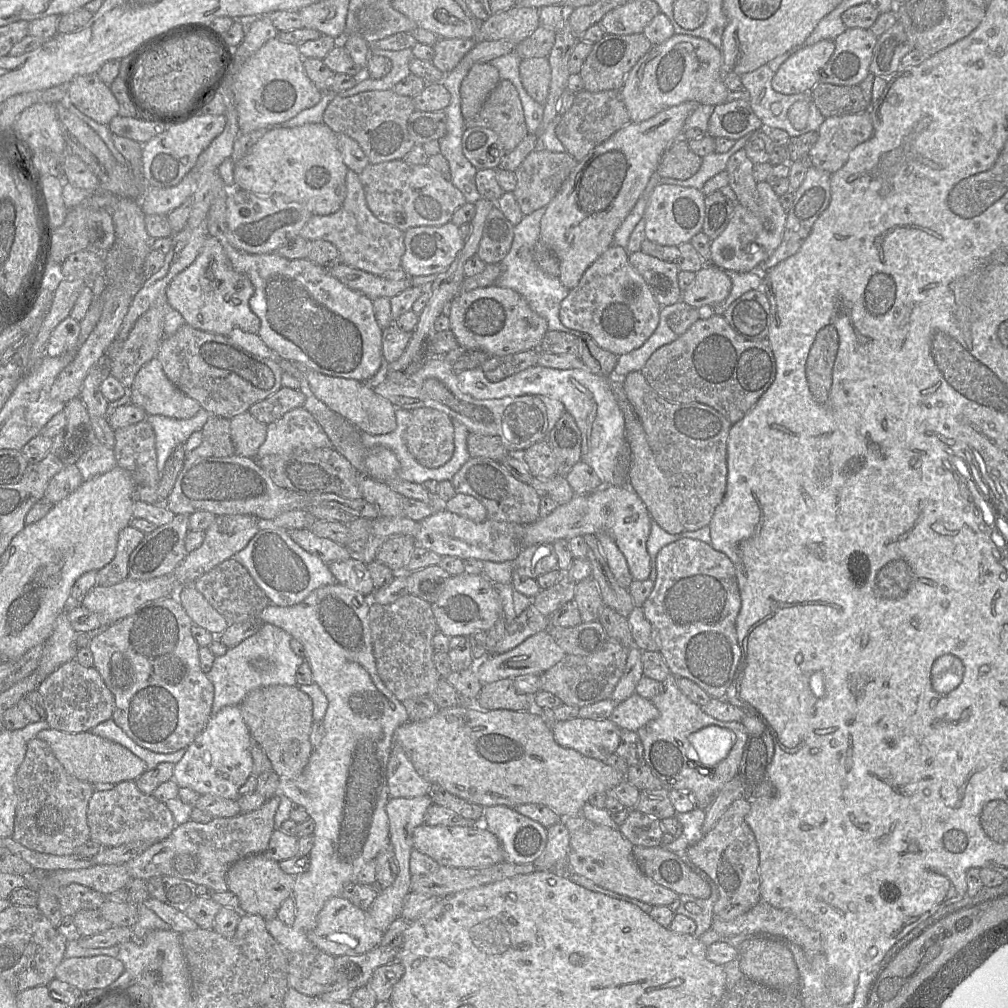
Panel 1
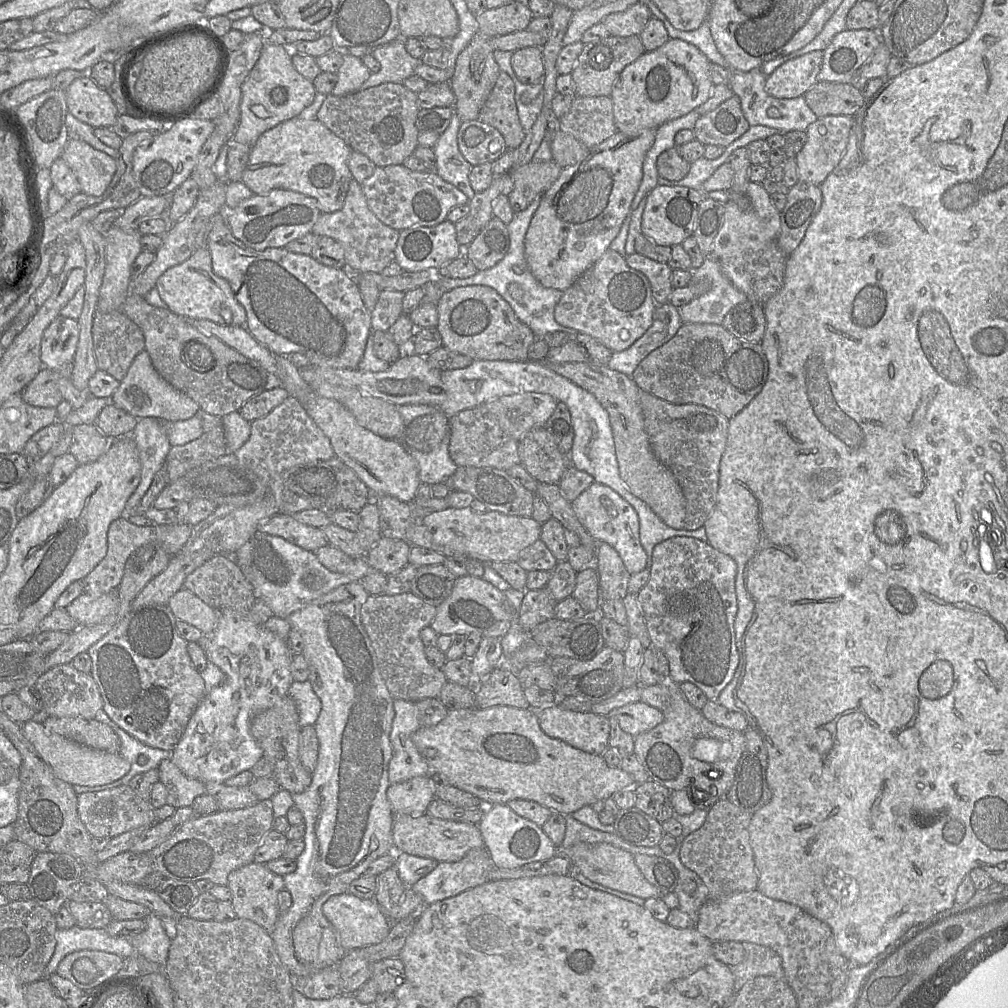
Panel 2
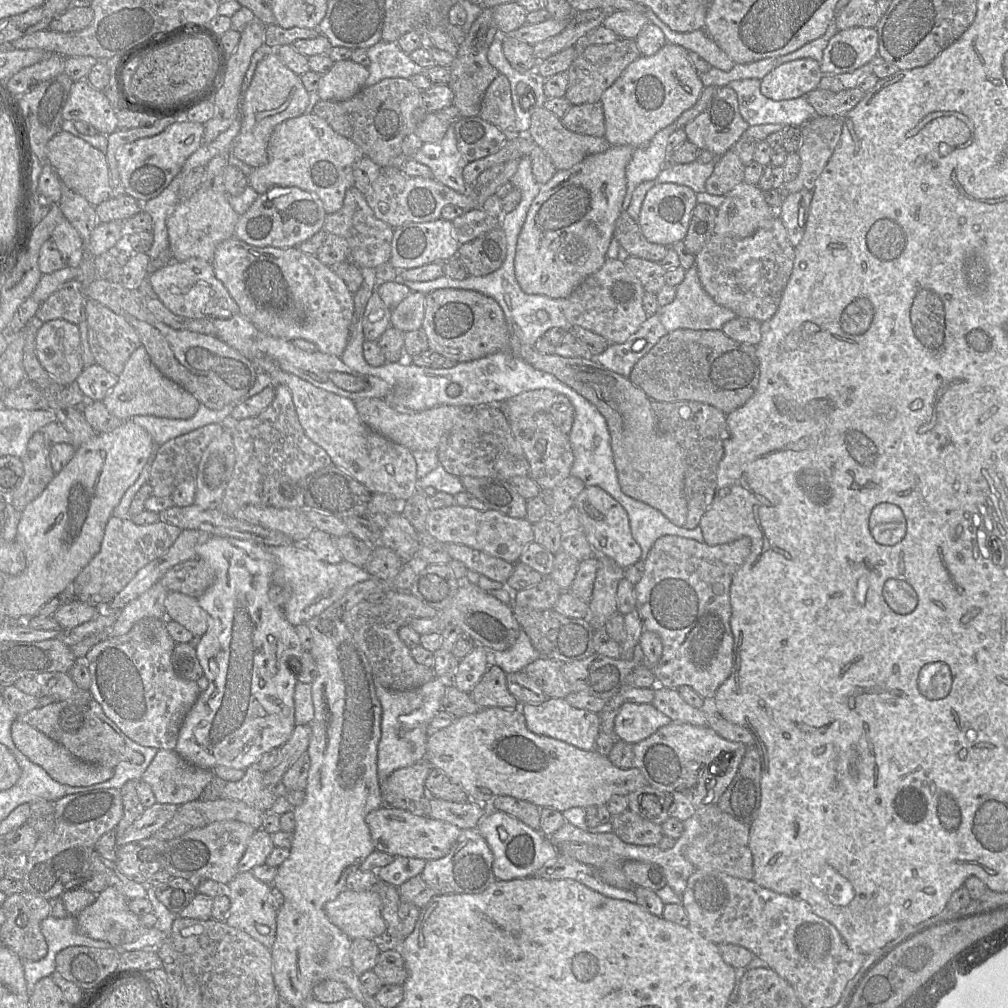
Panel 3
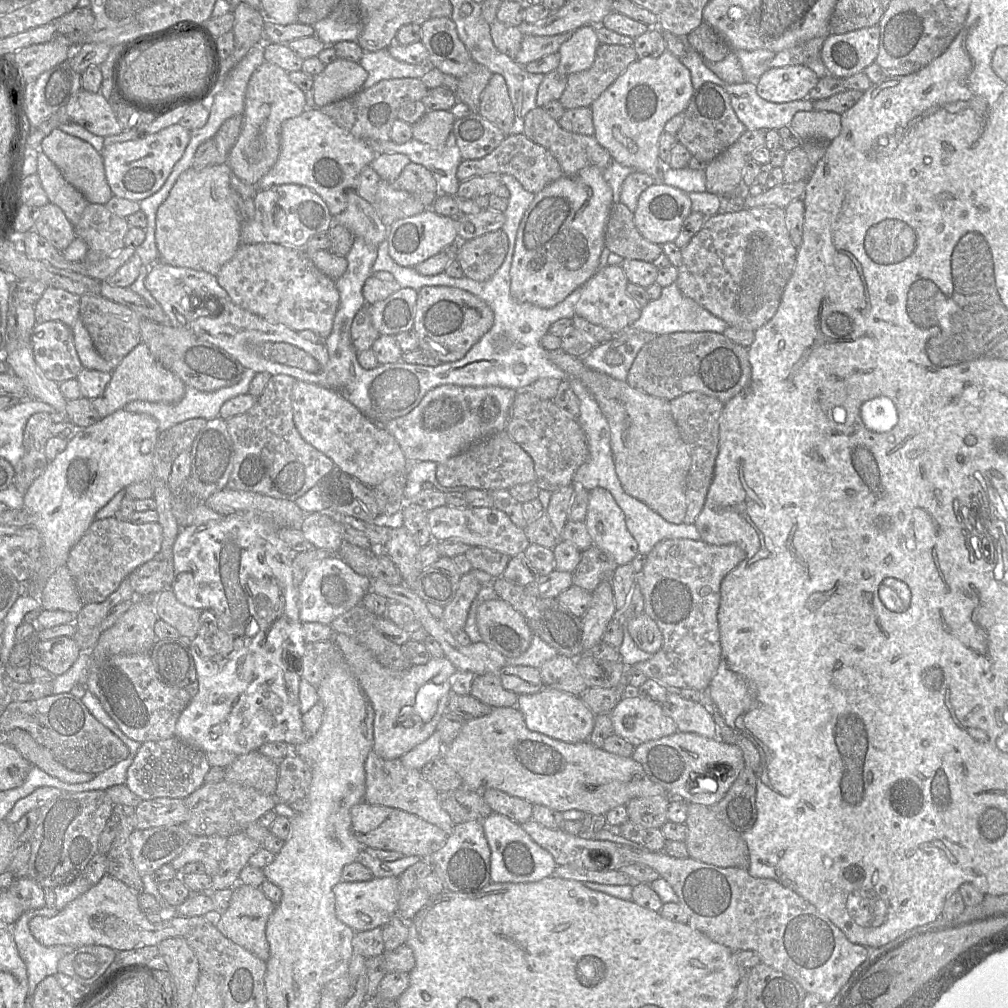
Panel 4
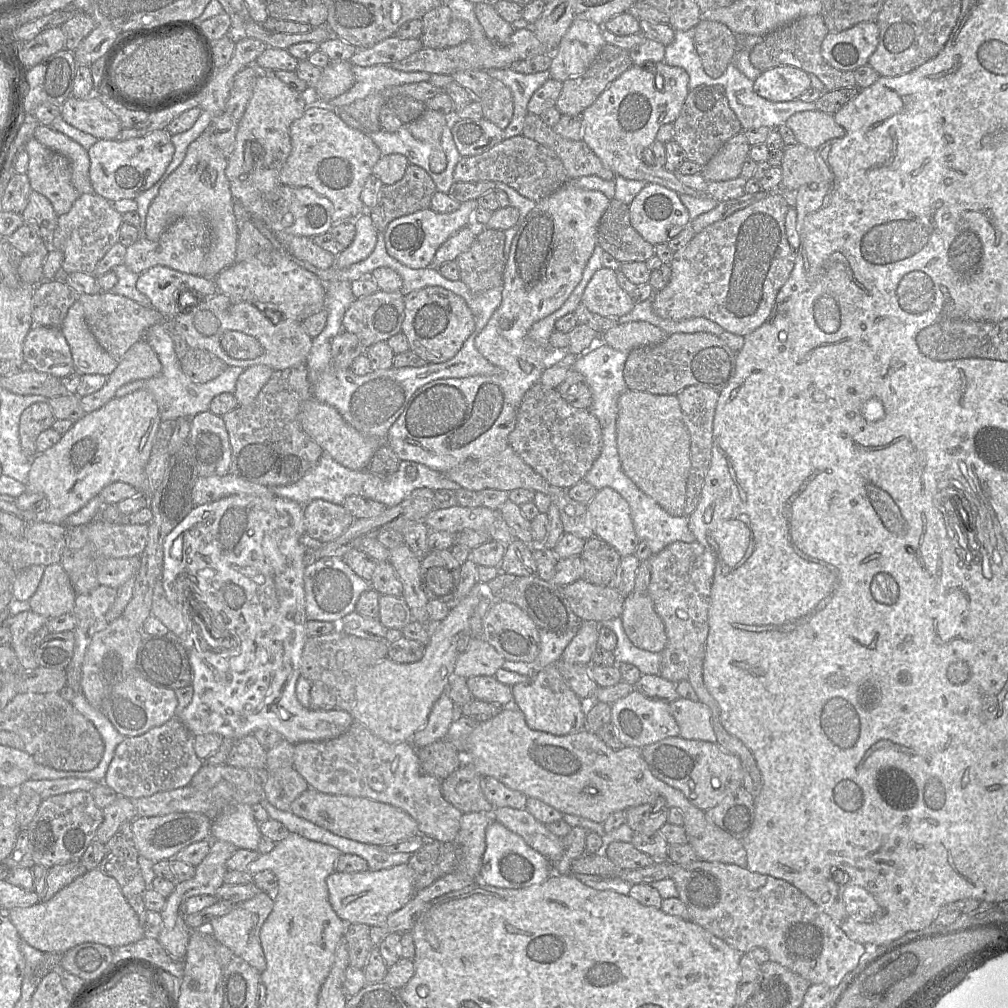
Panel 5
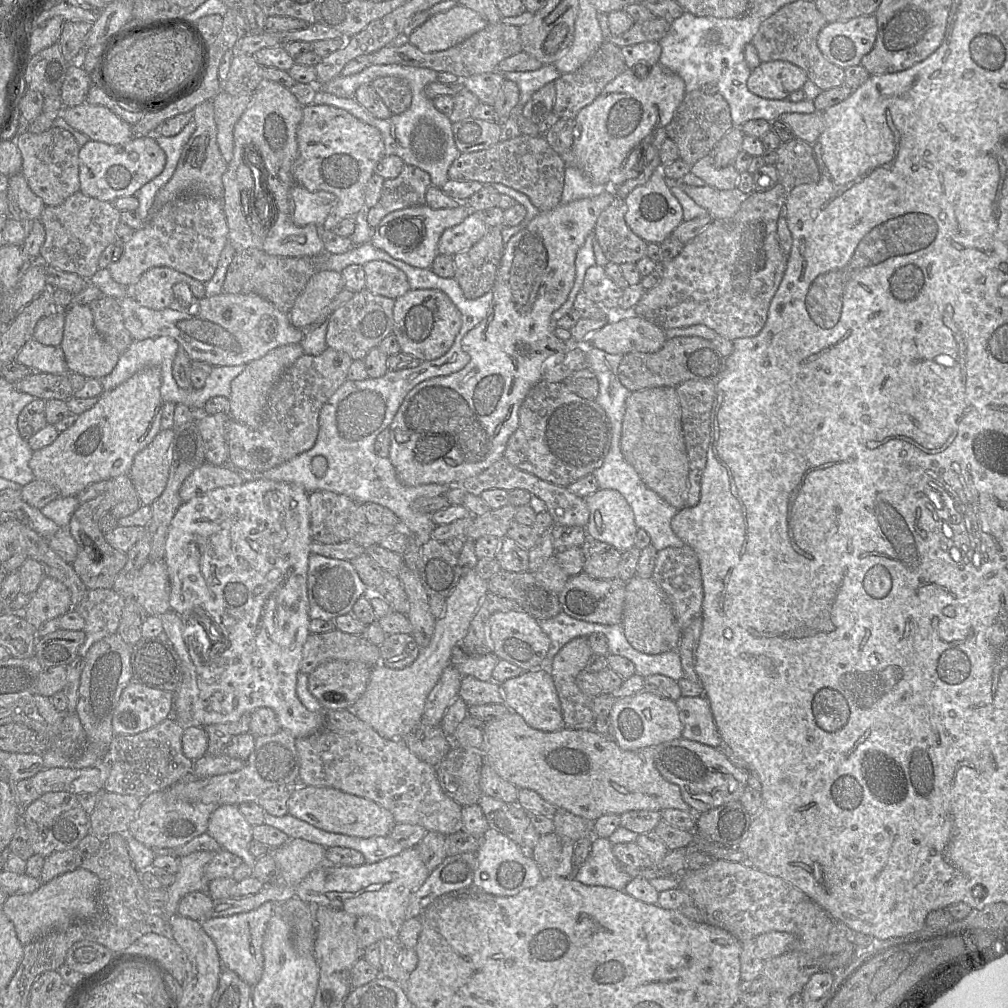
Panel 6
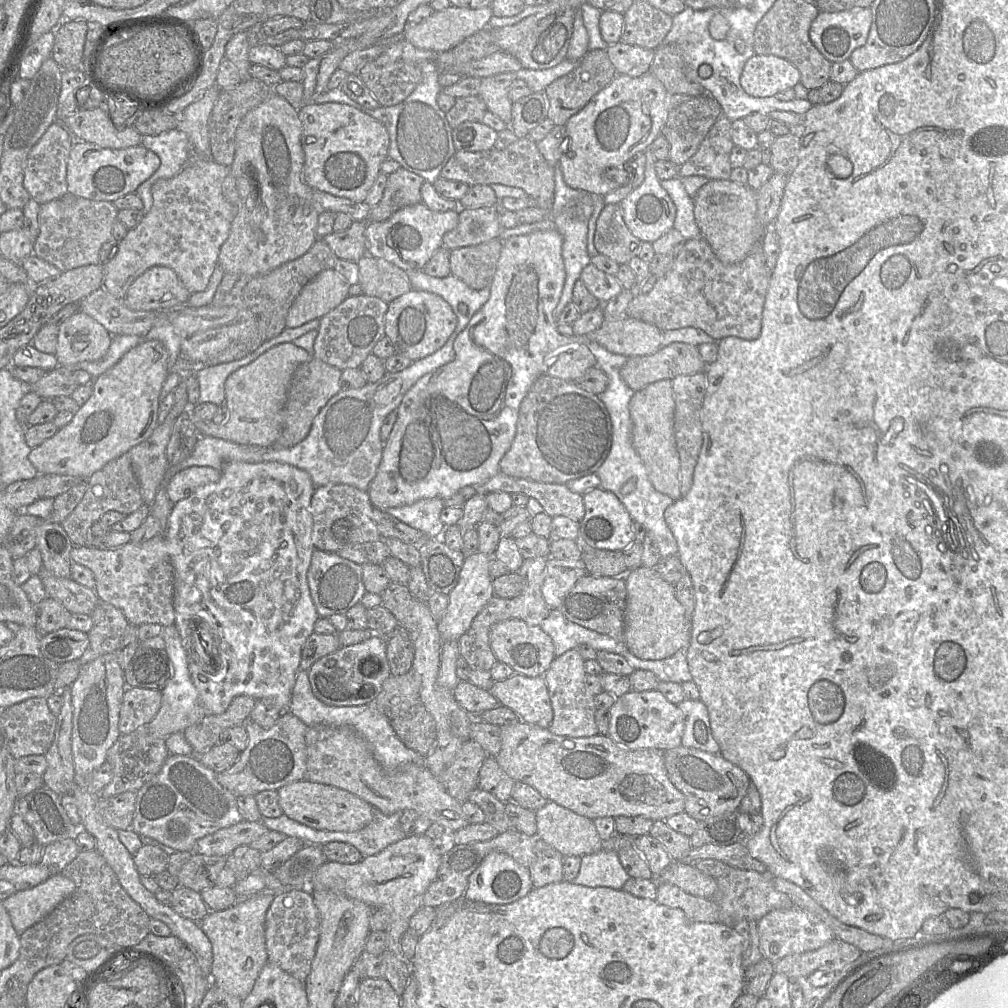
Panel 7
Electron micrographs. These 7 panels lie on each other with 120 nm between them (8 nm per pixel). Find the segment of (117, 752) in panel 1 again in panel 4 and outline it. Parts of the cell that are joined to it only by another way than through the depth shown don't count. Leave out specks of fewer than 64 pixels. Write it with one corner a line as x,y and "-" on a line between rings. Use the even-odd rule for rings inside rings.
16,728
7,733
12,745
27,761
47,774
69,784
88,782
96,775
69,770
52,753
35,741
25,730

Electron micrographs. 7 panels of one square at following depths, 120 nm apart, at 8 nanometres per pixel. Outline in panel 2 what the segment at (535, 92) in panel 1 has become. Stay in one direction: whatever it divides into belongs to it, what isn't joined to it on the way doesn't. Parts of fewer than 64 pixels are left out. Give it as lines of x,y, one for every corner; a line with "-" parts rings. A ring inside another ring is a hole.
526,47
514,51
511,65
516,77
523,84
543,84
545,69
541,48

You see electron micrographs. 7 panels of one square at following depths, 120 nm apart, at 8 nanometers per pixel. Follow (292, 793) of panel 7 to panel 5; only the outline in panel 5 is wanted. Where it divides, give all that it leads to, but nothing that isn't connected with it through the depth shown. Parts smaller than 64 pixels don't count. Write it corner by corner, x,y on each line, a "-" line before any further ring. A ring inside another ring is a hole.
308,788
292,802
290,811
338,836
378,846
394,844
419,834
416,821
408,813
365,797
332,795

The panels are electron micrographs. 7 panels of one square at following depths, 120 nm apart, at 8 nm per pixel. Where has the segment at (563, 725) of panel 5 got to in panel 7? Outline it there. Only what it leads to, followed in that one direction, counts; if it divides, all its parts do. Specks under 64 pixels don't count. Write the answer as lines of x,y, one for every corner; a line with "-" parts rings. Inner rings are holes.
515,673
507,679
494,681
489,691
502,705
514,711
520,720
542,728
549,728
553,720
553,709
544,676
528,677

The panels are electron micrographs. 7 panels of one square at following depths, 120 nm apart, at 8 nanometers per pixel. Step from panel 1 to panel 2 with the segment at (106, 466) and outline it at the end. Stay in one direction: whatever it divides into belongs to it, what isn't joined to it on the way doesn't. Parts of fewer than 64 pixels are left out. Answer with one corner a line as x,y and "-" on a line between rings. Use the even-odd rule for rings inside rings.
79,424
71,428
70,453
79,464
88,464
99,459
109,448
110,438
94,424

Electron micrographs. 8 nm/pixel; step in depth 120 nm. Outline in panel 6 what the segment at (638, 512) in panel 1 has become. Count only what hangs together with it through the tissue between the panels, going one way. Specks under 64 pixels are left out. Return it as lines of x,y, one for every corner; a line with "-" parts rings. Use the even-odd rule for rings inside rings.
598,489
585,498
589,520
585,527
588,538
607,543
621,553
635,546
637,526
634,514
625,498
614,489

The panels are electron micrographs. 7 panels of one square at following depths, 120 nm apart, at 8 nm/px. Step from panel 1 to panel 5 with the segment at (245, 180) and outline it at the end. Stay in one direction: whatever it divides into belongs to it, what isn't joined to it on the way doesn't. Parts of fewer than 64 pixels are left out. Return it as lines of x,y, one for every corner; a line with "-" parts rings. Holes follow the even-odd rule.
320,102
307,106
301,117
292,122
291,152
280,170
279,182
309,187
328,198
333,204
333,226
366,212
361,192
382,155
368,135
348,126
330,107
334,106

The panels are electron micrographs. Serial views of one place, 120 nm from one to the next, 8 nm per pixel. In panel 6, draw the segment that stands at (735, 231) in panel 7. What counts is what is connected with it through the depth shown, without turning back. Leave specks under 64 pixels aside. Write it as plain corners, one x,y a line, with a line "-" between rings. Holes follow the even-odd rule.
682,183
680,187
697,205
707,210
712,220
719,221
731,219
747,196
738,188
719,190
708,185
692,187

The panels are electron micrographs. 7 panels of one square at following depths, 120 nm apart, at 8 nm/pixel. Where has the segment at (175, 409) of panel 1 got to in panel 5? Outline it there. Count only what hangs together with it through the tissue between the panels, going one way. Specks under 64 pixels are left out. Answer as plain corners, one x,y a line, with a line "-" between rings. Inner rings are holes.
144,338
140,339
125,353
101,389
80,398
80,406
85,413
98,410
115,397
121,386
152,378
158,375
161,369
161,362
152,347

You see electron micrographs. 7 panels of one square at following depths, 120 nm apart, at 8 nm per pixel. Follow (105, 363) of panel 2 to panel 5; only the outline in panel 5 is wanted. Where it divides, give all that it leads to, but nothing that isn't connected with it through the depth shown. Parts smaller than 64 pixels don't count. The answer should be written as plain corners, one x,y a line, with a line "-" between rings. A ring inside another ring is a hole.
113,293
79,294
84,308
86,323
101,347
115,360
120,361
129,348
140,339
153,325
162,323
166,318
154,307
147,308
137,302

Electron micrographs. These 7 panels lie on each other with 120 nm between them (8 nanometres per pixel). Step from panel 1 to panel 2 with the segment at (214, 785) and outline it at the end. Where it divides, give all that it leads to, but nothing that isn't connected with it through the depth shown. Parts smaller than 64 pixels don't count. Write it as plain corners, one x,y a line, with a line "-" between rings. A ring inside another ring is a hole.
232,608
218,610
219,619
209,636
205,649
208,662
218,666
224,673
224,681
206,693
205,697
190,718
178,744
172,753
173,763
188,777
204,783
224,783
237,774
251,770
263,757
263,751
250,732
252,718
259,712
268,710
288,695
293,682
291,664
293,653
287,641
275,633
248,619
248,614

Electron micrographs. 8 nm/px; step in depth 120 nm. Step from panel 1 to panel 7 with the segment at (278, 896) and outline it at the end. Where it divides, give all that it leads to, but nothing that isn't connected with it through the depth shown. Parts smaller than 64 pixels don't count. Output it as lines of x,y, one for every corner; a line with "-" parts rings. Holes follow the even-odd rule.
259,893
239,899
235,905
221,911
210,911
200,922
213,950
211,983
242,1001
251,993
256,980
268,962
265,921
274,895

